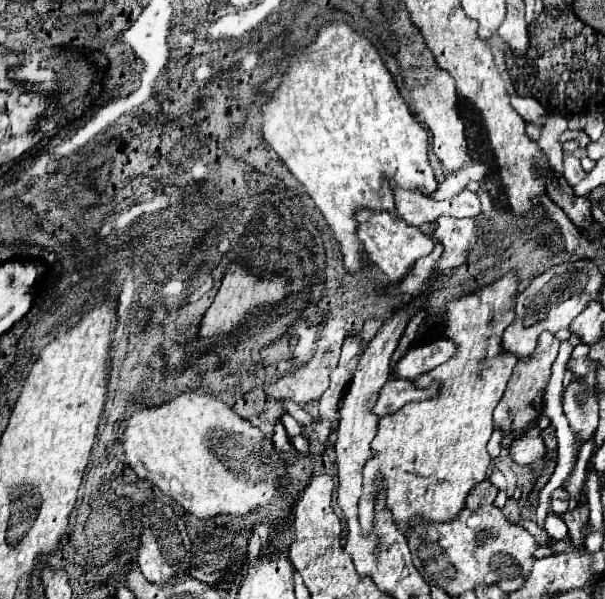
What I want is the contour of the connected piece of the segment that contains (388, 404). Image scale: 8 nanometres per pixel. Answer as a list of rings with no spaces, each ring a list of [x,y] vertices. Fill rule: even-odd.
[[[409,379],[387,381],[385,387],[379,393],[379,399],[377,399],[375,407],[373,407],[373,413],[377,413],[379,417],[381,415],[389,415],[393,411],[399,411],[403,405],[407,405],[411,401],[429,399],[429,397],[437,395],[437,391],[439,391],[439,383],[431,383],[429,387],[421,389]]]

